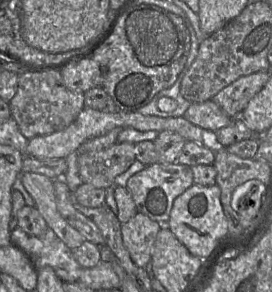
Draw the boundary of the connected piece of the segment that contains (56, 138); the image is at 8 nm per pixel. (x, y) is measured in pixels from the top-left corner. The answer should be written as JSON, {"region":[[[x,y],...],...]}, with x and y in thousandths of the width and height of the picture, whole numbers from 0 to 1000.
{"region":[[[313,366],[279,411],[265,418],[246,438],[199,452],[180,462],[136,466],[107,476],[99,500],[99,531],[136,545],[217,545],[243,541],[254,527],[272,521],[320,479],[349,469],[379,466],[419,438],[482,435],[507,449],[629,449],[669,466],[684,483],[713,483],[783,510],[783,483],[772,476],[765,452],[743,438],[706,425],[676,397],[669,401],[577,401],[533,397],[507,384],[456,384],[430,380],[415,387],[390,387],[360,380],[327,366]]]}

